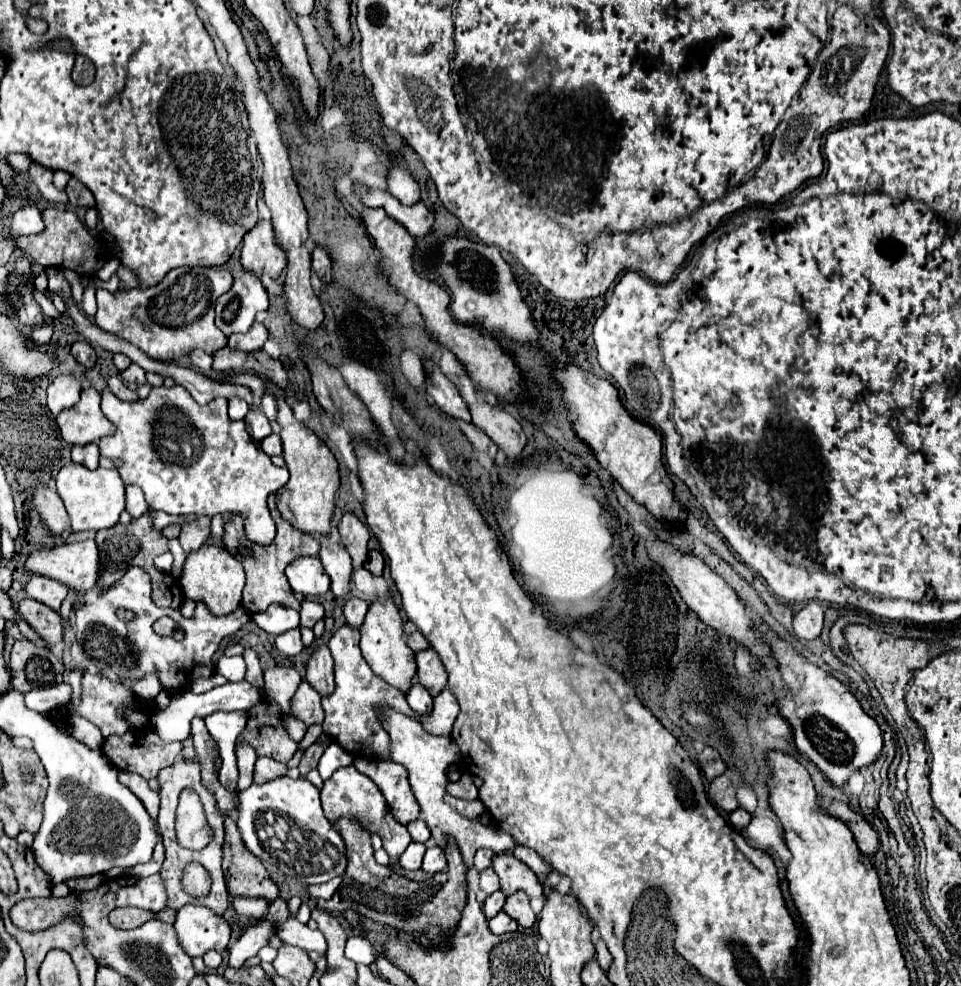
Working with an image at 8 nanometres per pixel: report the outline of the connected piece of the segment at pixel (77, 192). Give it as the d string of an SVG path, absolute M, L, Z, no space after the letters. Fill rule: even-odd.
M70 179L70 183L66 185L66 193L72 207L94 207L94 195L76 179Z

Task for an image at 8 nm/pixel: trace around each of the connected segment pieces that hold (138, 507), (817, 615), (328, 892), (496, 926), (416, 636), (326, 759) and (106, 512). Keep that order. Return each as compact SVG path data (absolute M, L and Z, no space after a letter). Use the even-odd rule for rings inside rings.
M128 485L126 487L126 511L136 519L144 513L144 509L148 509L142 491L136 485Z
M820 601L806 603L796 615L794 615L794 633L798 639L812 641L818 639L824 627L824 605Z
M336 877L336 879L332 879L332 881L324 883L324 885L312 885L312 887L308 887L306 891L310 893L310 897L314 897L314 889L316 889L316 899L330 899L330 897L334 895L334 891L338 889L340 883L342 883L342 877Z
M498 913L494 919L490 919L490 931L494 935L504 935L504 933L514 933L518 929L516 921L504 913Z
M416 631L416 633L412 633L412 635L408 637L408 647L410 647L414 653L418 653L418 651L428 649L430 643L426 641L426 637L424 637L420 631Z
M330 743L328 749L324 751L322 759L320 759L320 765L318 765L318 771L322 775L322 779L328 779L338 767L346 767L346 765L352 765L352 755L348 751L344 751L340 745L336 743Z
M68 463L60 469L56 477L56 491L60 499L64 501L64 507L70 517L70 533L82 533L82 531L100 531L108 529L118 523L120 513L124 511L124 483L116 469L86 469L84 465Z

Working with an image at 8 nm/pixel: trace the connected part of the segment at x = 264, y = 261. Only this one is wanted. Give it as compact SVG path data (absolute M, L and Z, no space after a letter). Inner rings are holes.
M262 221L250 233L246 233L242 245L244 247L240 253L240 265L244 267L244 271L254 273L256 277L280 277L286 267L286 253L276 247L270 221Z

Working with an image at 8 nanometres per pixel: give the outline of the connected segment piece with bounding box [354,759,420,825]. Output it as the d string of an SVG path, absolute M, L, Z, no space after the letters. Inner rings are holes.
M356 759L354 765L360 773L370 777L380 787L380 791L398 823L408 825L410 821L418 819L420 807L410 789L408 771L400 763Z

